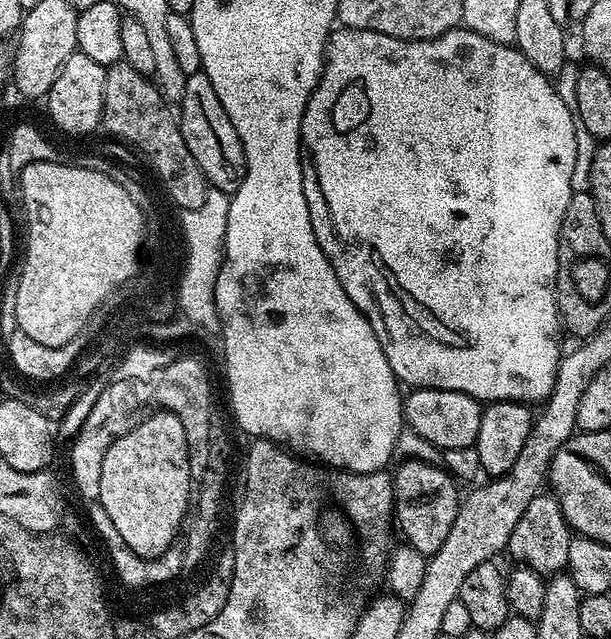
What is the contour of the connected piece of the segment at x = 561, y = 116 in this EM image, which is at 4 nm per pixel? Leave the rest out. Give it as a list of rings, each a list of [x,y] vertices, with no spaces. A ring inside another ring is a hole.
[[[336,28],[329,33],[328,48],[324,56],[324,70],[320,74],[320,83],[314,88],[310,100],[306,104],[306,112],[302,116],[302,128],[300,129],[300,141],[303,153],[306,155],[304,168],[304,191],[306,192],[306,204],[310,208],[310,224],[314,228],[314,236],[326,252],[342,288],[346,288],[346,296],[354,300],[354,304],[370,320],[378,340],[382,344],[382,352],[386,352],[386,360],[390,360],[390,368],[394,376],[405,387],[419,388],[422,390],[453,390],[462,392],[466,396],[475,398],[481,404],[489,402],[523,402],[525,404],[543,403],[550,396],[556,379],[556,369],[560,367],[562,349],[560,350],[560,334],[562,335],[562,323],[560,320],[560,306],[556,303],[556,273],[558,272],[558,240],[562,228],[562,216],[566,212],[566,204],[570,204],[572,195],[572,173],[574,172],[574,160],[576,159],[576,128],[577,119],[571,105],[564,103],[564,98],[552,87],[553,79],[543,74],[528,57],[515,45],[507,46],[498,44],[486,36],[467,28],[448,30],[437,38],[421,38],[414,42],[407,42],[404,38],[386,36],[382,32],[370,32],[369,30],[349,30]]]

